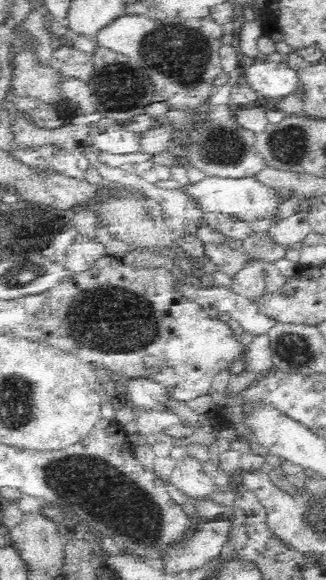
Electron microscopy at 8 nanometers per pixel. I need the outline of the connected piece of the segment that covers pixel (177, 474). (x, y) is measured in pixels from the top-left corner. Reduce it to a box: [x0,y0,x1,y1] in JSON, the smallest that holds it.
[170,458,212,498]

